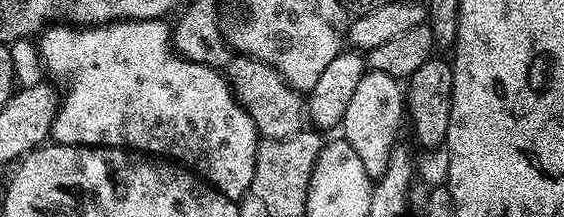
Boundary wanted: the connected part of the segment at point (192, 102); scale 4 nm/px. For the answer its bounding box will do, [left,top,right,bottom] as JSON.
[37,19,259,201]

